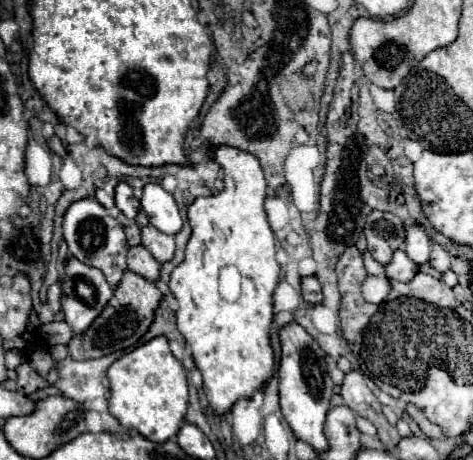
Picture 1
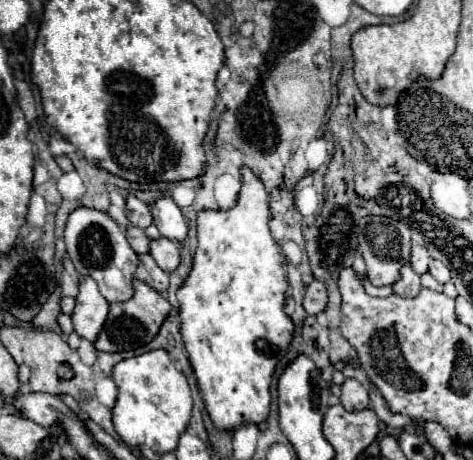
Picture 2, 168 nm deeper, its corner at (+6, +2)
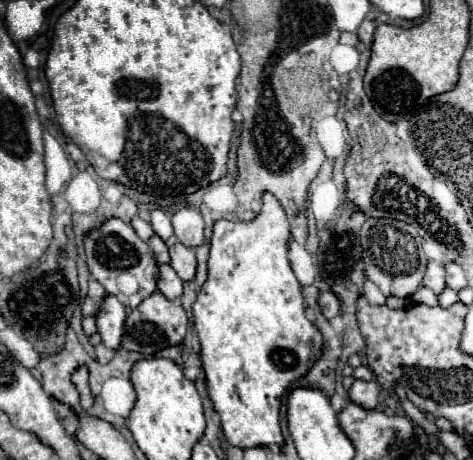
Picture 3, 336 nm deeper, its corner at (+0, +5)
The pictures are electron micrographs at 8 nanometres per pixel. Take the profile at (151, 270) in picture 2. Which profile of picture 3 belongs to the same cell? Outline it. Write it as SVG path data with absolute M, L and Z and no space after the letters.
M159 265L159 291L171 301L183 295L183 281L177 277L171 265Z

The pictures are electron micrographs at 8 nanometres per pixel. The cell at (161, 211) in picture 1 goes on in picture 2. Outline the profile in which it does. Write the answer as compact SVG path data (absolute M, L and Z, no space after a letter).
M169 196L157 198L149 208L151 208L151 216L153 216L155 226L159 228L159 232L165 238L177 240L177 242L185 240L185 236L187 236L185 218L183 218L179 206Z

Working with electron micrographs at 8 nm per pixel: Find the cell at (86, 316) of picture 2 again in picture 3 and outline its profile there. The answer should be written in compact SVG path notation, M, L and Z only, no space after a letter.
M107 295L97 313L97 331L99 331L105 347L109 347L109 349L121 347L125 317L127 317L127 311L119 303L119 299L113 295Z

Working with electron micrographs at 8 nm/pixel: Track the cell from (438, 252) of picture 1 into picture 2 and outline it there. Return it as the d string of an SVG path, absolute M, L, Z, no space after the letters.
M433 260L431 264L429 264L429 274L437 280L437 282L441 282L441 284L445 284L445 282L449 282L449 278L451 278L451 274L449 274L449 268L441 262L441 260Z

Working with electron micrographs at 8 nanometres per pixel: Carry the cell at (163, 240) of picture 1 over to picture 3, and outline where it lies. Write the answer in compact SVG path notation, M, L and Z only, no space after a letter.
M177 243L175 247L169 249L171 253L171 267L177 271L177 275L183 281L193 281L195 273L197 273L197 257L195 251Z

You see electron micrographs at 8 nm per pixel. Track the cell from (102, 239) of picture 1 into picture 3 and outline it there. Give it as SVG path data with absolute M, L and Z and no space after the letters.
M119 219L105 221L103 227L87 235L85 255L91 275L105 287L109 295L115 295L125 307L135 309L143 299L157 291L159 265L155 261L155 255L151 253L151 247L137 237L131 225Z

